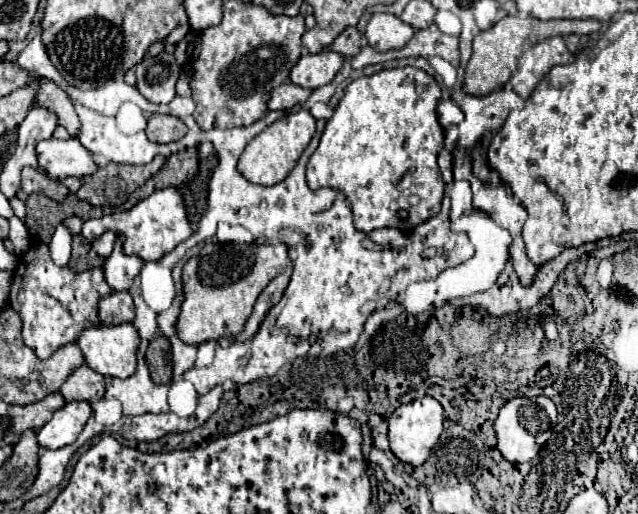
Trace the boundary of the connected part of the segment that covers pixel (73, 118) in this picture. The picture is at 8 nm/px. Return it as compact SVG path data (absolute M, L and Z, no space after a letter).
M47 78L41 80L41 90L37 94L35 106L51 108L57 114L59 124L65 126L71 136L77 136L79 134L81 122L79 122L79 116L75 114L75 108L71 104L69 96L57 84L53 84L51 80L47 80Z

